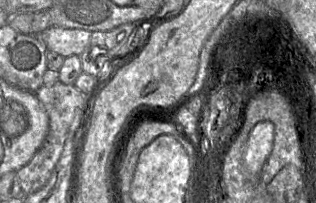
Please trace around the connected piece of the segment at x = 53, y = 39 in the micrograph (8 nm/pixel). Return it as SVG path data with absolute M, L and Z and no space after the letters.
M51 26L38 34L48 51L53 51L64 58L78 55L90 45L91 32L84 29Z

